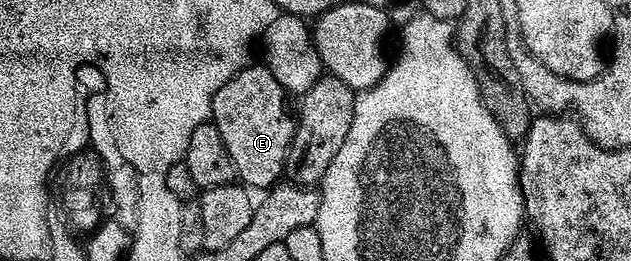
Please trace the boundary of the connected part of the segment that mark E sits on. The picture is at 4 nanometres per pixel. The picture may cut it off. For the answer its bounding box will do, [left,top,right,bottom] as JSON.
[211,64,296,188]

